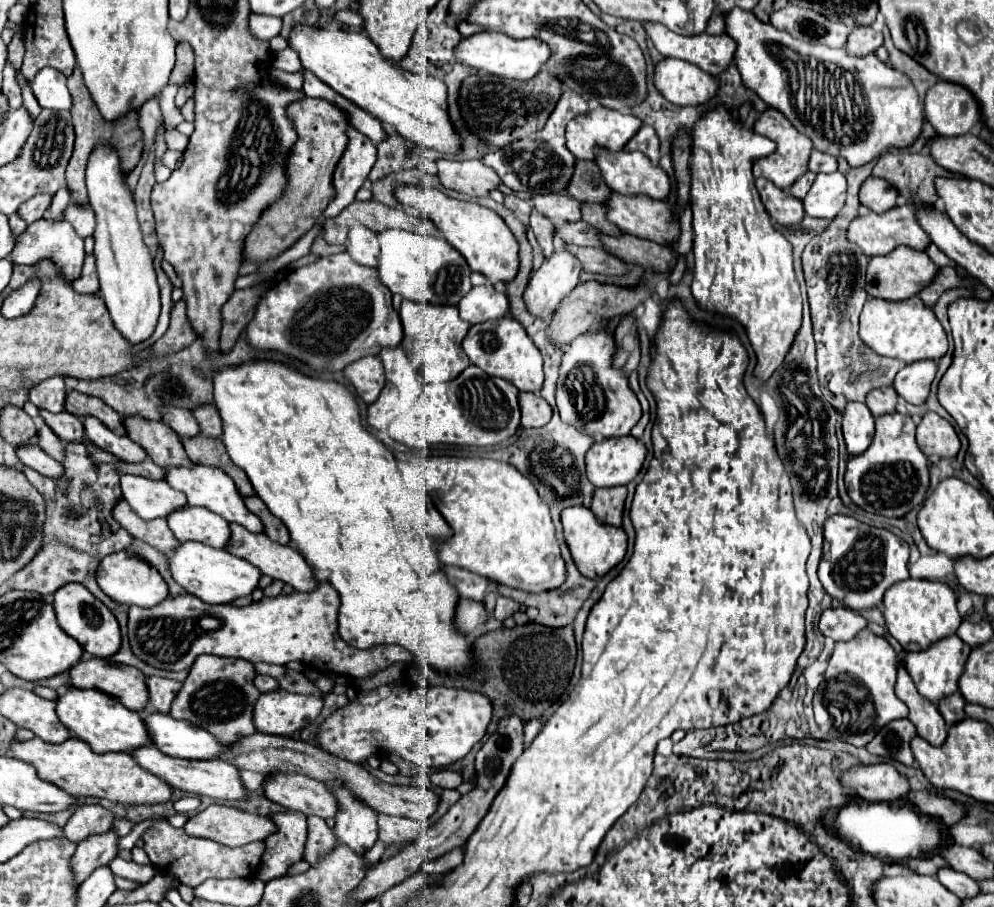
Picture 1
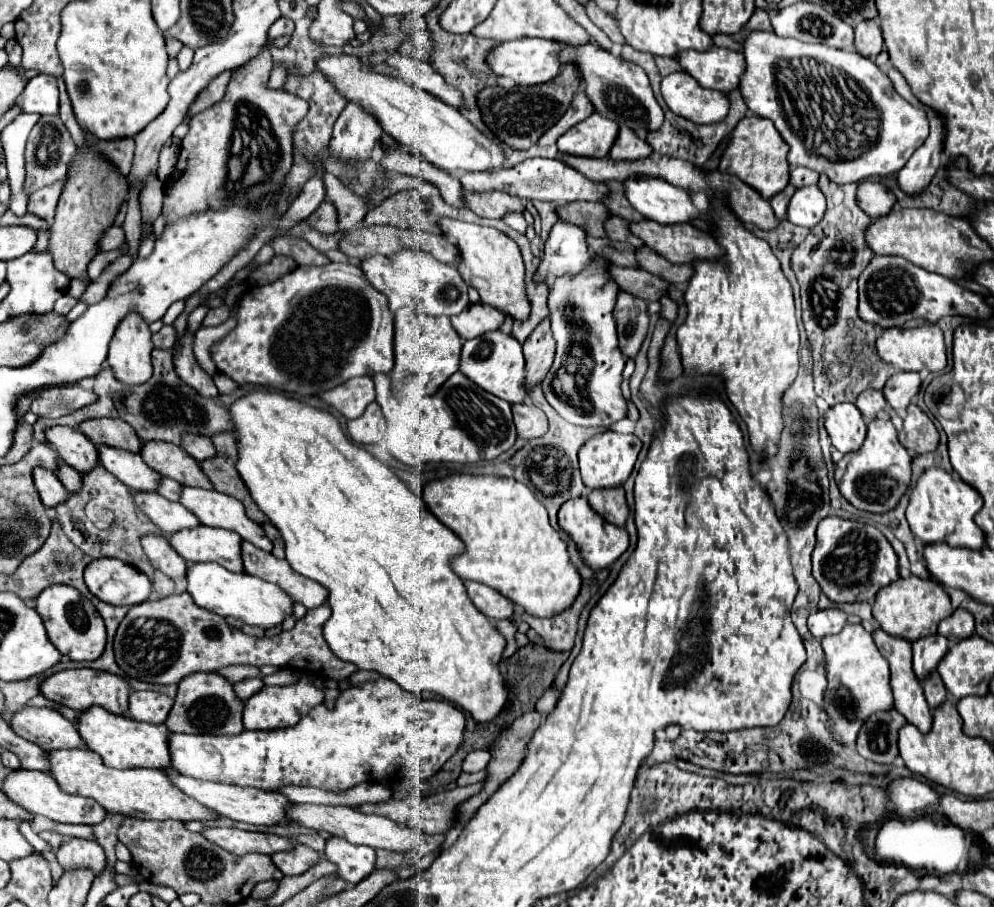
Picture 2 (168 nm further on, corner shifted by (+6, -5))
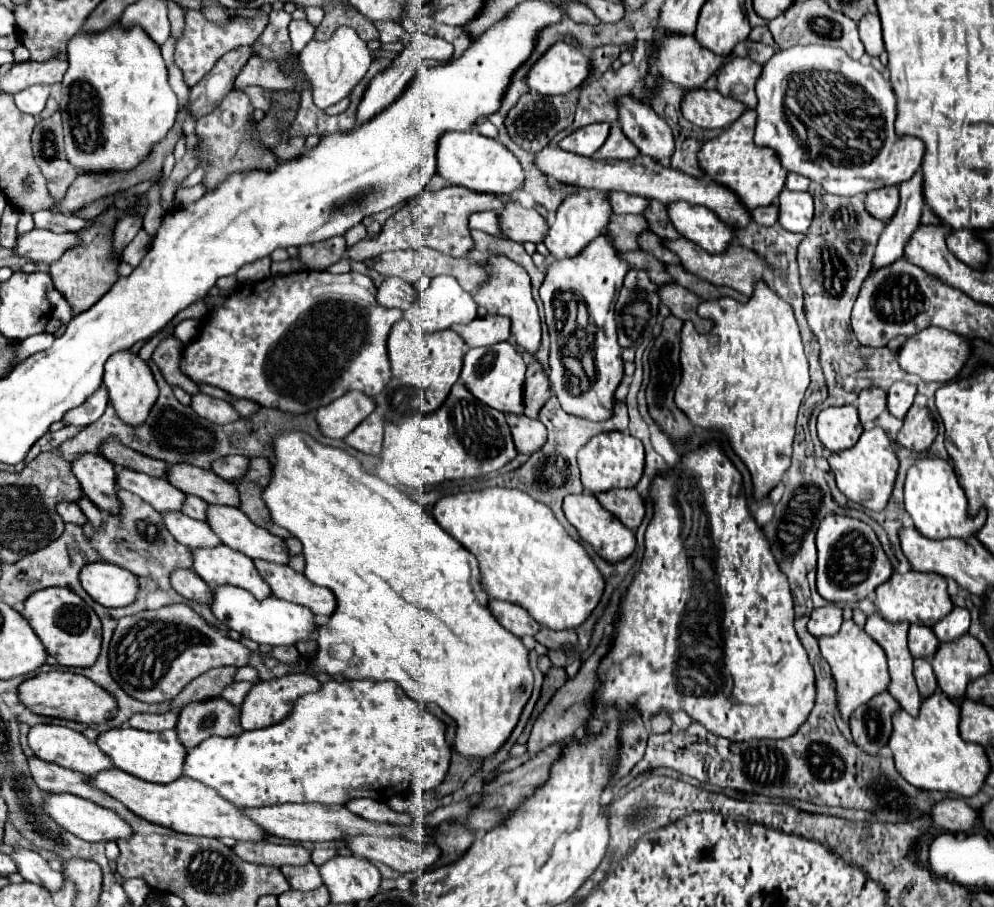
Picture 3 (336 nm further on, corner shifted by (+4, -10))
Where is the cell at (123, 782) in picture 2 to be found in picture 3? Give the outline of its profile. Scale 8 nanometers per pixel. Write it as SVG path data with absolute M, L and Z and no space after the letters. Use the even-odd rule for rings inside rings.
M119 768L101 770L95 776L89 776L89 784L111 798L119 800L123 806L127 806L133 814L139 818L171 828L181 834L195 834L195 836L231 836L235 840L263 840L267 834L251 822L247 816L241 814L237 806L223 800L213 788L203 786L197 780L191 780L187 776L179 776L177 780L169 784L153 784L139 780L127 772L121 772Z

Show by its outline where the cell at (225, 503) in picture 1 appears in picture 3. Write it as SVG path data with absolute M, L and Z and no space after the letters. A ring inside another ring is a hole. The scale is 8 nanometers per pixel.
M209 504L207 524L223 544L247 554L249 558L287 564L289 554L283 540L255 526L239 508Z

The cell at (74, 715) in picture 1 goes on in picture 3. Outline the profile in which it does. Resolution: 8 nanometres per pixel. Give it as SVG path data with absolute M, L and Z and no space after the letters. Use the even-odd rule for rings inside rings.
M129 726L111 728L97 736L97 746L111 758L115 768L129 772L129 774L133 774L141 780L147 780L147 782L167 784L167 782L177 780L183 774L183 760L185 760L187 750L179 742L175 730L143 732L143 730L133 730Z

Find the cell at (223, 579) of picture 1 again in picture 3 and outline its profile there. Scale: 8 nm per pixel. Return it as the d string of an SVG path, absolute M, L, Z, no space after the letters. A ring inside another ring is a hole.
M223 584L223 586L213 588L209 608L221 624L225 624L231 630L237 630L241 636L251 638L259 644L269 644L269 646L295 644L299 640L311 638L317 632L317 620L309 608L289 602L289 600L281 600L277 596L257 600L247 590L231 586L231 584Z

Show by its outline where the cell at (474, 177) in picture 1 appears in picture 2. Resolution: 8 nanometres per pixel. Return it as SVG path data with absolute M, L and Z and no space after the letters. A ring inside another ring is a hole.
M487 191L487 193L465 193L465 205L481 217L503 219L509 211L525 211L525 203L519 197L507 195L503 191Z

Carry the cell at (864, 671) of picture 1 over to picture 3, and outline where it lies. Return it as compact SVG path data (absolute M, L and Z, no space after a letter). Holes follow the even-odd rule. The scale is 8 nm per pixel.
M853 620L843 622L841 630L835 636L821 636L819 648L827 664L831 666L831 674L837 682L837 708L841 712L841 718L845 722L851 720L853 712L875 698L881 692L889 690L889 670L887 670L887 658L881 646L869 638L869 634L859 628Z

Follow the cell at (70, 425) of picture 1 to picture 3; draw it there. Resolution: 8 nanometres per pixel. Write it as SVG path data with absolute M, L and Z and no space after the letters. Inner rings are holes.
M81 454L71 462L71 468L91 502L95 502L101 510L117 512L115 468L103 454Z

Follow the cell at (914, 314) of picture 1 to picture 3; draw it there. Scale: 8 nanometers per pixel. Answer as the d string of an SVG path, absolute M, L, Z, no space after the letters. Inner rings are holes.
M925 328L919 334L905 340L905 344L897 350L897 362L907 374L919 376L923 382L949 382L961 370L967 360L969 344L963 336L947 332L943 328Z

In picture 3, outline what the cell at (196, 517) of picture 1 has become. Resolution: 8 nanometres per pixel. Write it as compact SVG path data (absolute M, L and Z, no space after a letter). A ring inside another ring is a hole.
M225 544L215 548L195 548L193 552L193 570L209 584L233 584L249 590L257 598L271 596L269 586L259 576L253 566L253 560Z

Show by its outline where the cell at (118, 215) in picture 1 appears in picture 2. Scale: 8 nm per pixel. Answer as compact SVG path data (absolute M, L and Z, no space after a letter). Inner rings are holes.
M129 313L115 331L107 363L113 369L115 379L123 385L143 385L153 373L151 351L149 325L137 313Z

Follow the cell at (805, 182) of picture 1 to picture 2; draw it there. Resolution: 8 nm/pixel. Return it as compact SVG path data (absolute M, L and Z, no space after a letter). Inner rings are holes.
M787 185L781 193L777 193L775 197L769 199L771 209L775 211L775 217L779 217L779 219L785 219L787 217L787 205L789 205L789 199L791 199L793 193L795 193L795 187L793 185Z

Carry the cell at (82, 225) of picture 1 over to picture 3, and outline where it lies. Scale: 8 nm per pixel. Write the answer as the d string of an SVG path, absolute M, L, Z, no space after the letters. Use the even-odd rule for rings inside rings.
M141 230L125 248L123 248L123 262L129 262L131 266L137 266L141 258L147 254L151 246L151 238L145 230Z

